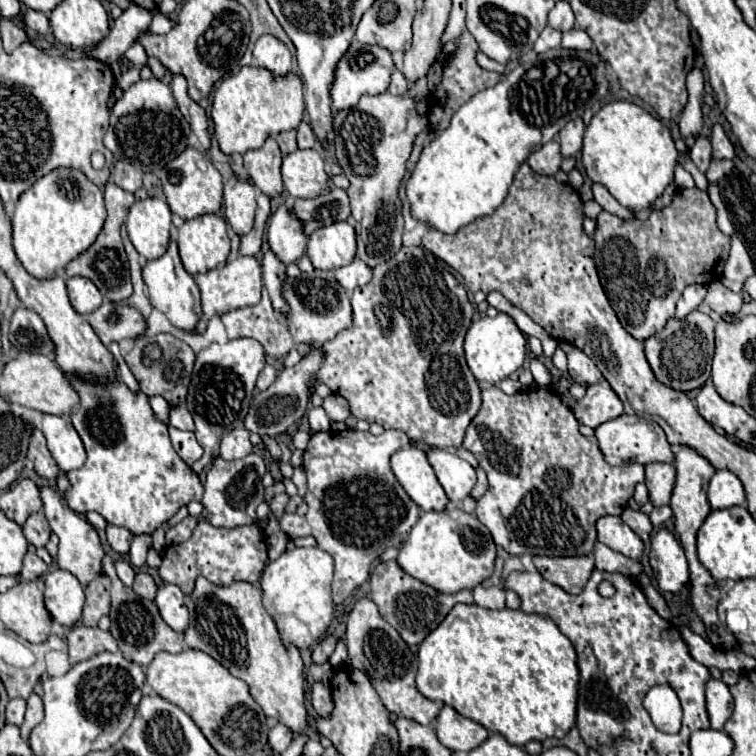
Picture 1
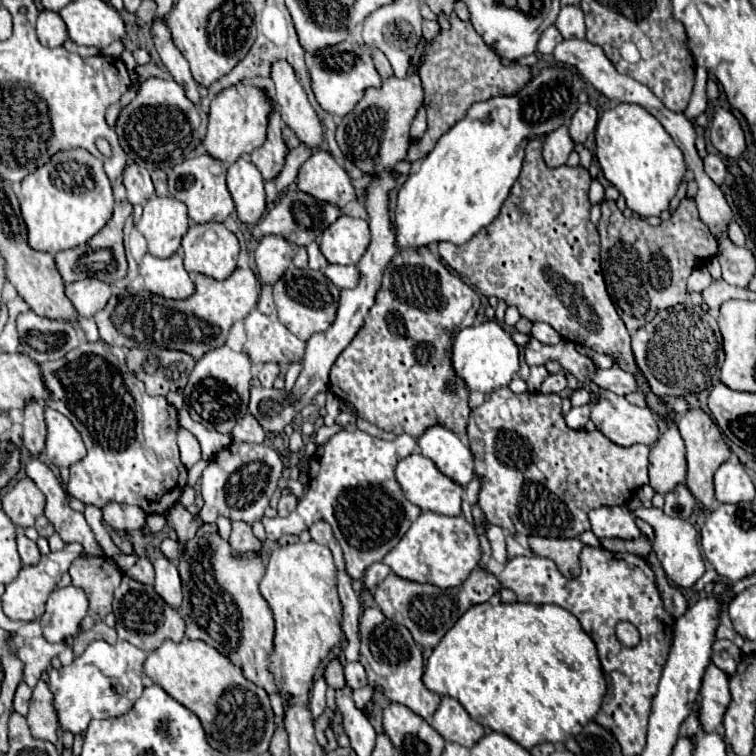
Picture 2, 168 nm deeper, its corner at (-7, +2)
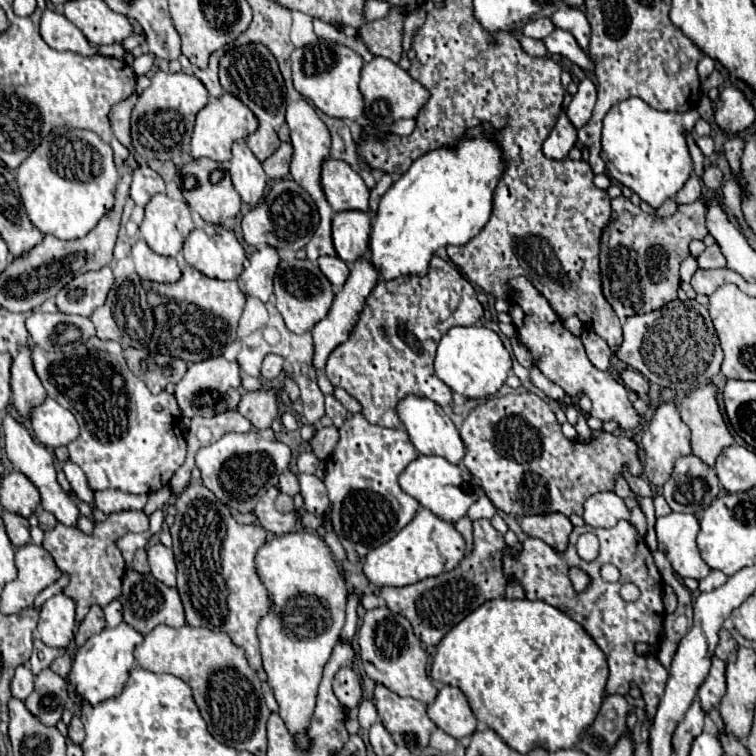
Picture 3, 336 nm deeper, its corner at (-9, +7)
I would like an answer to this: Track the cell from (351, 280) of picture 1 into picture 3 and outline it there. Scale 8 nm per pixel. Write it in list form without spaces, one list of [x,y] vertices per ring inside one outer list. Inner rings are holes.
[[[320,256],[318,264],[320,264],[320,270],[326,274],[326,278],[332,282],[334,290],[340,290],[346,278],[350,276],[346,262],[342,262],[338,256]]]

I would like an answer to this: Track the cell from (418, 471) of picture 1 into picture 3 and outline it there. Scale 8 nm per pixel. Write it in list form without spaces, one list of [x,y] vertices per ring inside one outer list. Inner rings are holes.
[[[420,454],[414,462],[406,466],[406,470],[402,470],[398,480],[400,480],[400,488],[406,494],[410,494],[424,508],[428,508],[430,512],[434,512],[436,516],[448,522],[456,522],[462,516],[466,516],[472,502],[476,502],[482,496],[480,482],[464,466],[450,464],[442,456],[422,456]]]

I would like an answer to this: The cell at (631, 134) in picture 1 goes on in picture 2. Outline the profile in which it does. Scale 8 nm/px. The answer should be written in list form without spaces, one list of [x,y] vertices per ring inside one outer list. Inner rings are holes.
[[[618,103],[604,111],[596,125],[596,159],[604,177],[624,195],[626,205],[642,215],[662,215],[686,175],[682,151],[660,121],[636,103]]]

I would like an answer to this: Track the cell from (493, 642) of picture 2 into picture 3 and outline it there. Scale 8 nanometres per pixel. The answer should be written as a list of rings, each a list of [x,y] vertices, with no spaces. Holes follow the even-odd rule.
[[[494,598],[490,602],[484,602],[478,610],[474,610],[472,614],[468,614],[460,624],[456,624],[436,646],[436,656],[432,662],[432,670],[430,670],[432,680],[448,684],[448,686],[456,686],[464,692],[464,696],[468,698],[468,704],[474,712],[474,716],[480,722],[486,722],[510,748],[528,754],[532,748],[536,746],[544,746],[546,750],[560,750],[560,748],[572,748],[578,744],[582,732],[594,722],[600,706],[602,706],[602,698],[604,698],[604,686],[606,686],[606,678],[608,678],[608,662],[606,662],[606,654],[602,654],[600,646],[590,638],[590,634],[586,634],[586,630],[582,630],[582,626],[578,622],[574,622],[566,612],[542,602],[542,600],[506,600],[506,598]]]

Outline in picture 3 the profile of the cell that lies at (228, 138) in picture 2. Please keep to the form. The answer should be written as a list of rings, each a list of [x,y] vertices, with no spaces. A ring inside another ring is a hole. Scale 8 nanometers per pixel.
[[[226,92],[220,100],[206,104],[198,112],[190,142],[190,154],[192,158],[212,158],[216,162],[228,162],[232,158],[232,144],[248,138],[250,134],[254,134],[254,130],[258,130],[258,118],[254,118],[254,112]]]

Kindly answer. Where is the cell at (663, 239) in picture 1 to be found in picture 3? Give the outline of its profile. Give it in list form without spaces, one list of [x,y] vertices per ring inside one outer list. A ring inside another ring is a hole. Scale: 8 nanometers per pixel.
[[[626,196],[612,200],[612,218],[608,222],[608,230],[604,228],[602,242],[600,242],[600,274],[604,284],[604,296],[612,304],[616,316],[620,320],[630,318],[634,314],[646,314],[652,310],[662,308],[670,300],[678,296],[680,286],[680,264],[690,256],[688,244],[692,240],[704,240],[708,234],[704,224],[704,202],[696,200],[692,204],[684,204],[678,212],[670,218],[656,218],[640,210],[640,206],[632,204]]]

